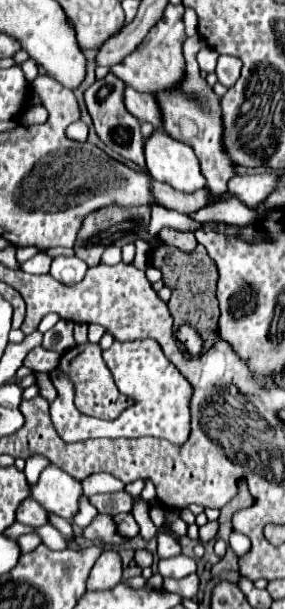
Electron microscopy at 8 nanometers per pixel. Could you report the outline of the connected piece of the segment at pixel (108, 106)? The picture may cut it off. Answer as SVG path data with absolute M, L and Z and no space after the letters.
M108 73L104 79L92 83L86 91L84 91L84 101L86 101L86 109L92 117L92 123L94 123L94 131L96 135L100 137L100 141L104 145L108 145L114 153L122 155L124 159L130 159L134 161L136 165L140 165L142 171L148 173L146 165L144 165L144 139L142 139L142 133L140 133L140 121L134 119L134 115L130 115L124 107L124 101L122 101L122 95L124 95L124 83Z

